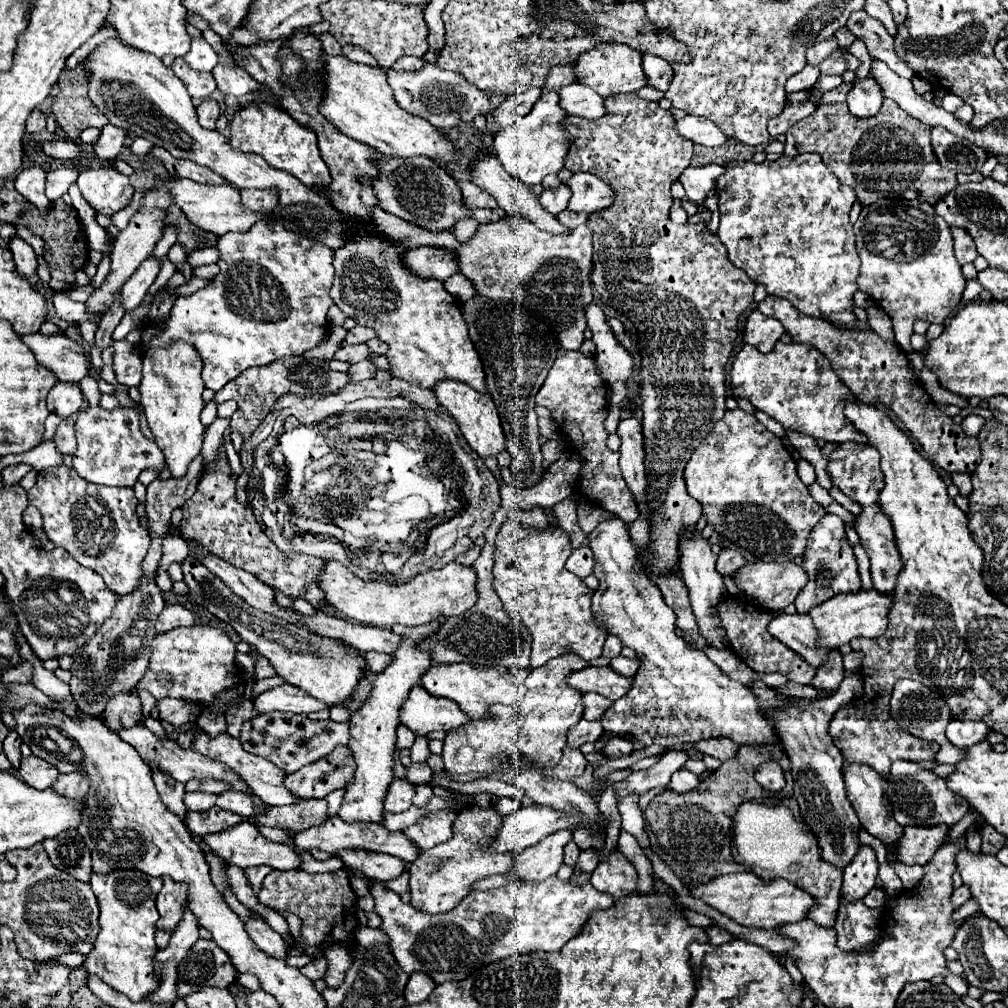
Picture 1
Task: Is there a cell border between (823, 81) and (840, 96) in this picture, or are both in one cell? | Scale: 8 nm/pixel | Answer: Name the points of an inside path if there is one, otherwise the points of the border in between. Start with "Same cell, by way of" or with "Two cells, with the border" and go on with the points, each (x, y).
Two cells, with the border (823, 93), (829, 92), (834, 88), (838, 88), (838, 86), (841, 86), (843, 84), (843, 82)

